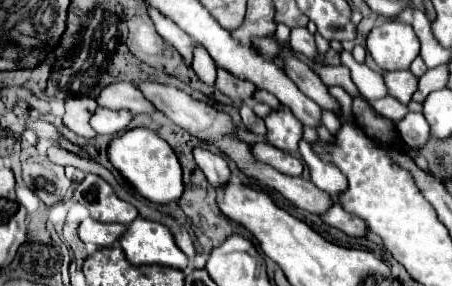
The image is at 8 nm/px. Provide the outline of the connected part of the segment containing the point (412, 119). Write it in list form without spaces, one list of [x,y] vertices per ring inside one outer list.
[[[406,114],[398,124],[394,124],[396,128],[396,134],[398,138],[408,144],[410,148],[418,148],[422,144],[428,142],[430,138],[430,132],[428,132],[428,124],[426,124],[426,118],[422,114]]]

